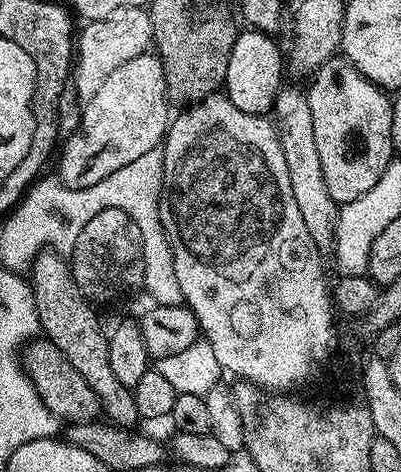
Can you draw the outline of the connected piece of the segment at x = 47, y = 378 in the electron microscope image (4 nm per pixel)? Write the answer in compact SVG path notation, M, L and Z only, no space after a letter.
M35 339L21 350L20 360L22 368L36 387L36 395L44 399L44 407L59 422L75 425L85 421L97 421L103 416L100 399L96 399L96 391L88 387L88 383L80 376L80 371L68 363L64 351L56 347L54 341Z

